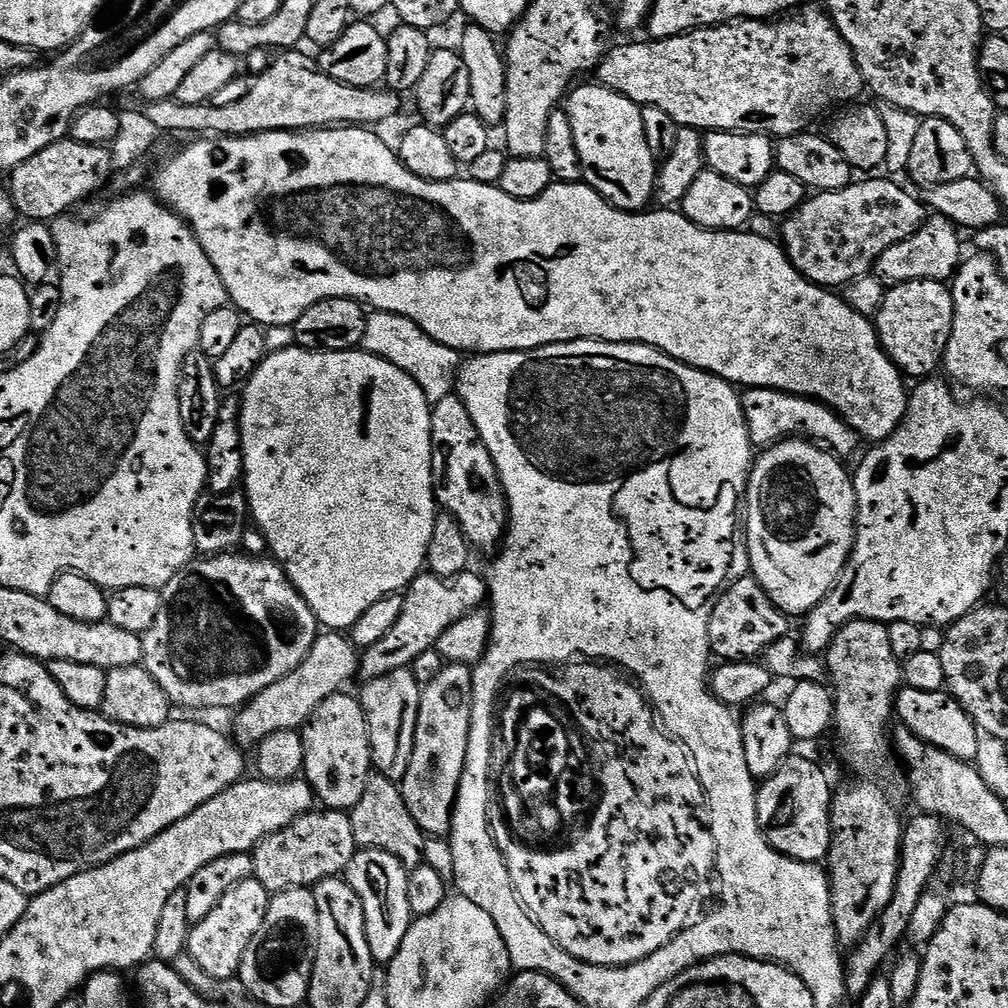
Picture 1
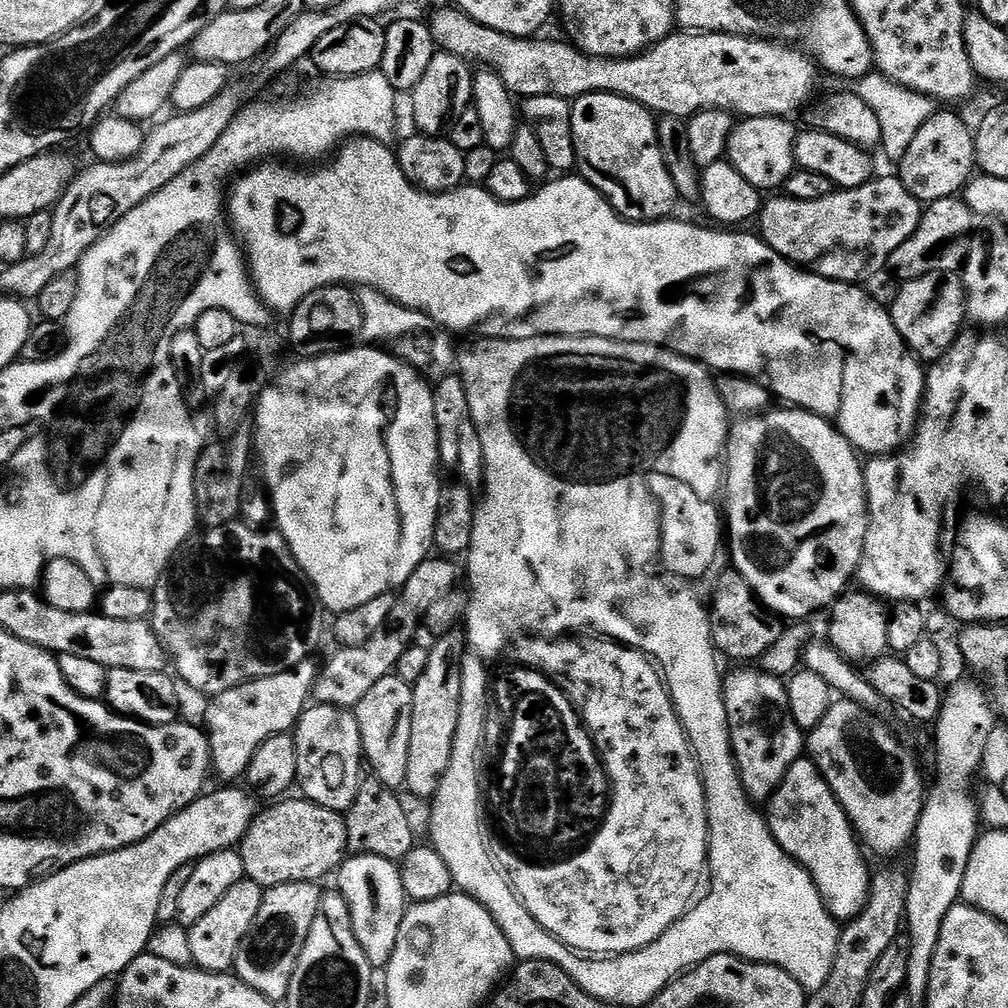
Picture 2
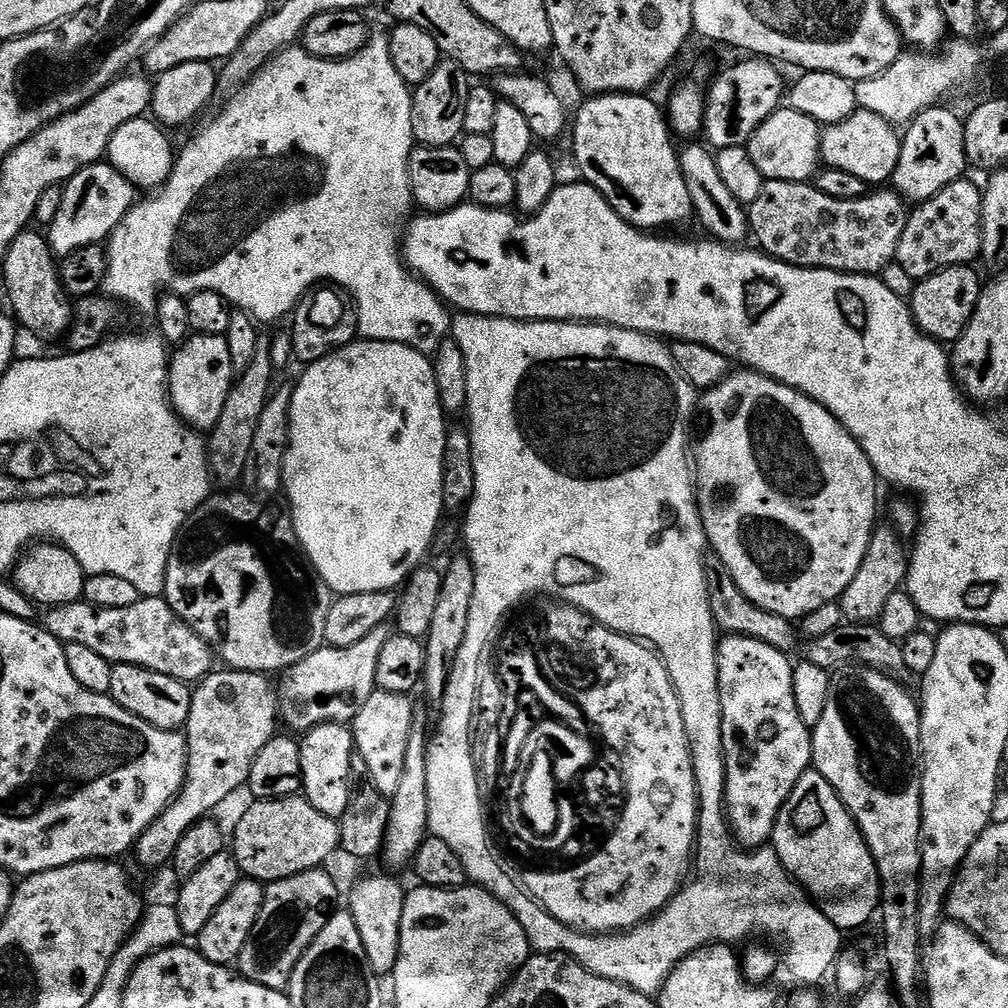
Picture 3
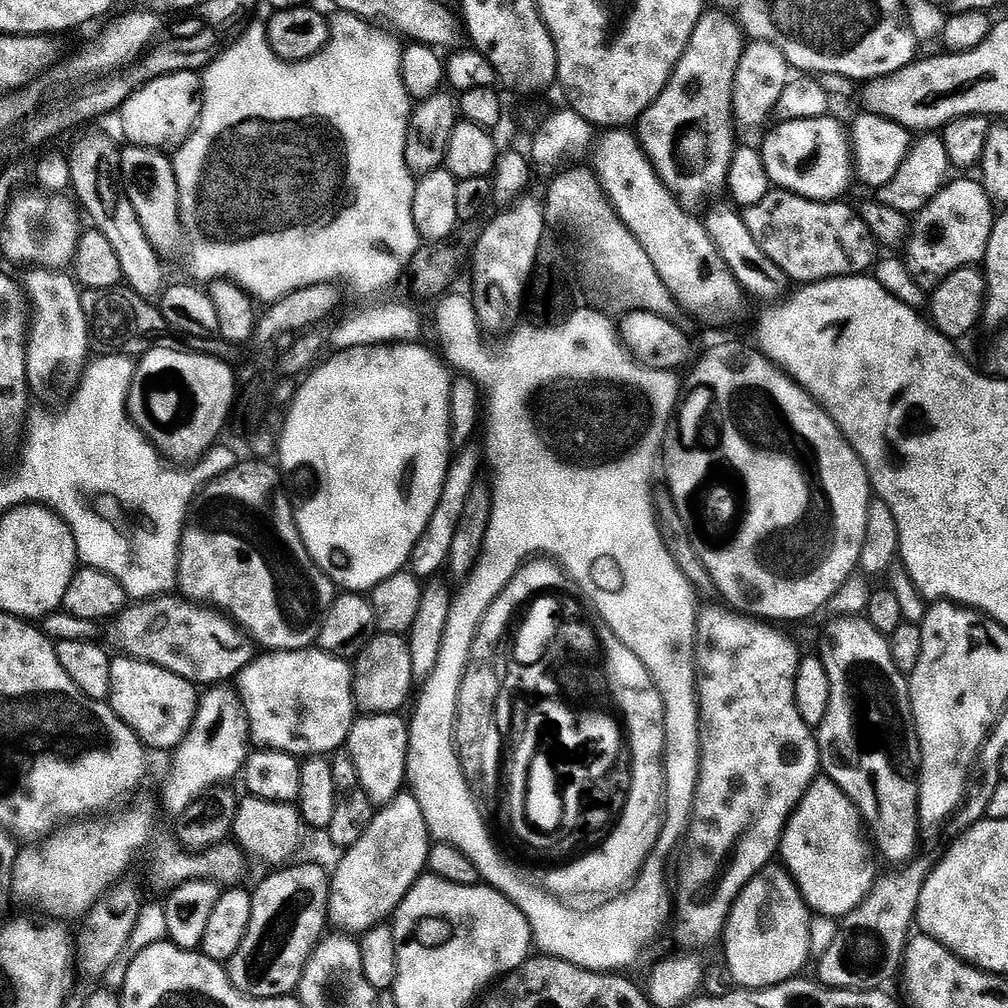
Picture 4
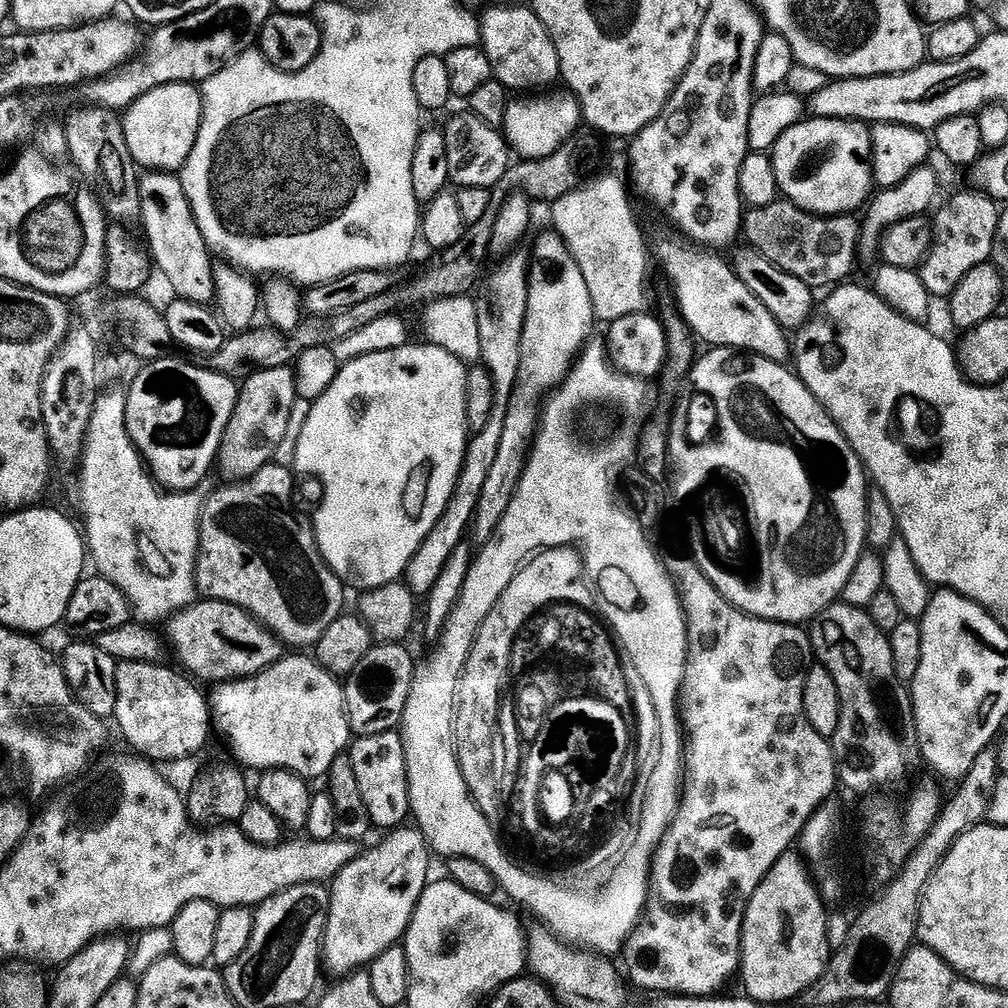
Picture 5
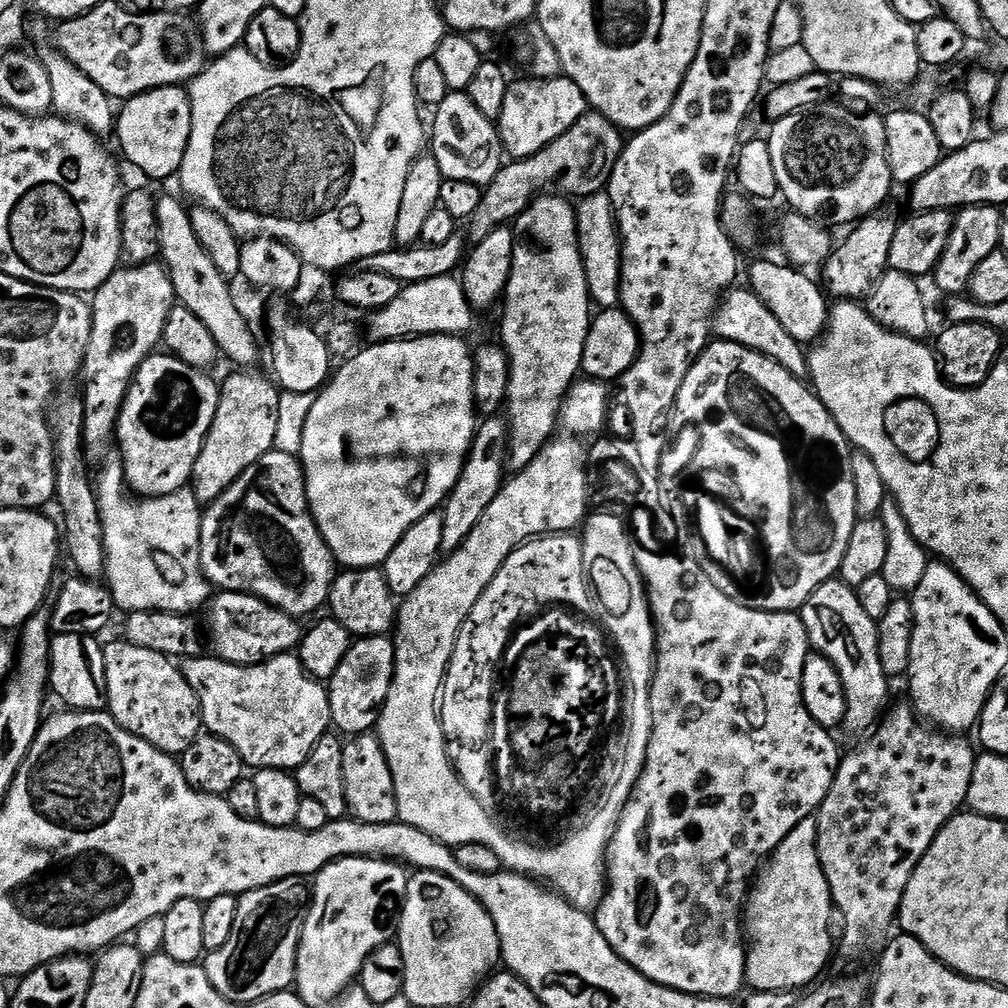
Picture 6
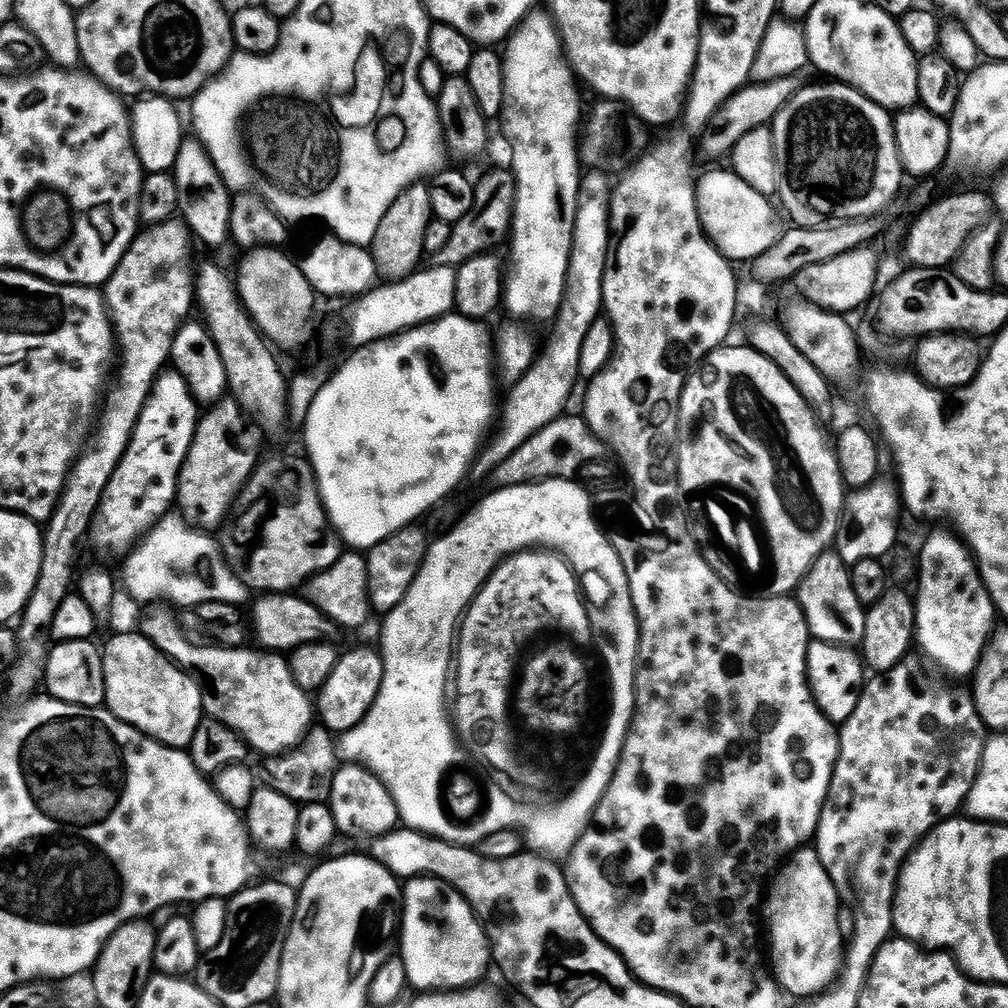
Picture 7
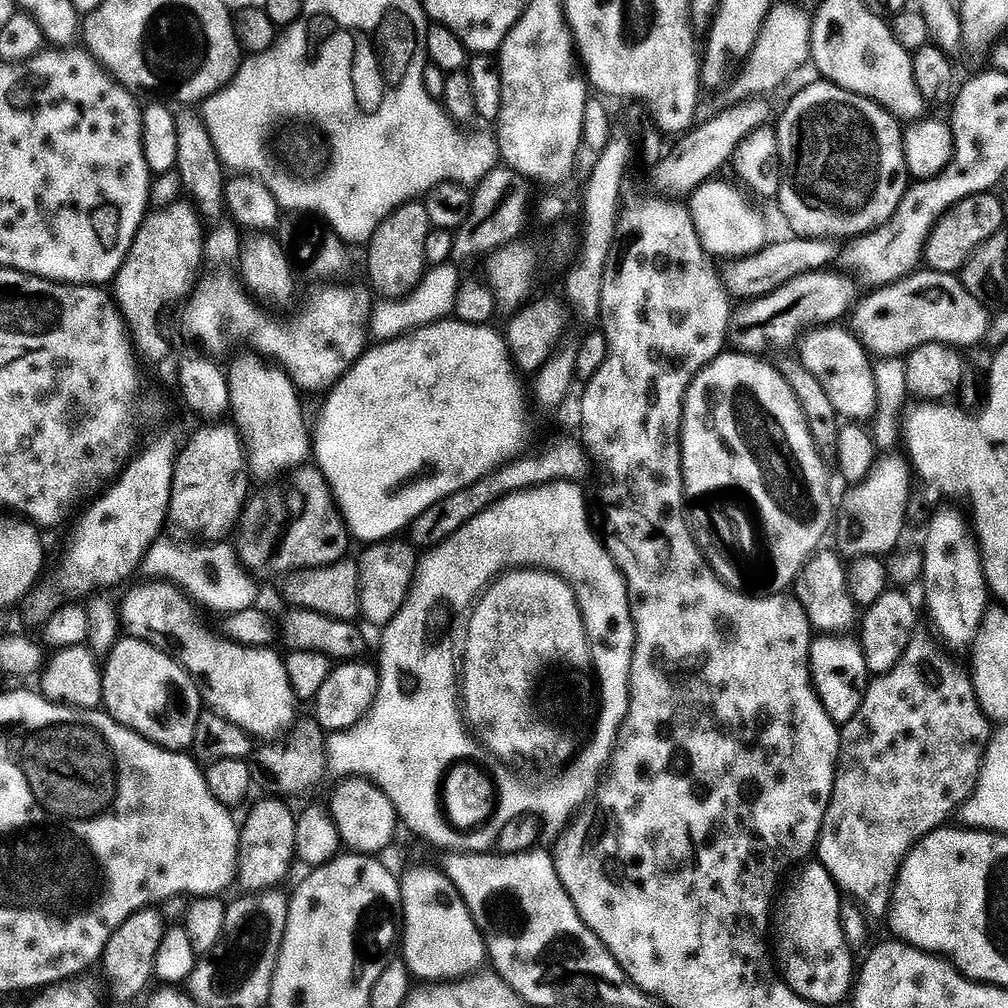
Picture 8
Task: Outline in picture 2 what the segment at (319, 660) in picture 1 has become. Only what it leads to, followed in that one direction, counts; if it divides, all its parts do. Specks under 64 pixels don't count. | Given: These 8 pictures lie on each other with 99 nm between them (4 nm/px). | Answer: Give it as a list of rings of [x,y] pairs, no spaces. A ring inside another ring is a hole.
[[[311,659],[277,676],[247,680],[244,684],[219,693],[208,708],[208,745],[212,748],[215,775],[234,782],[247,773],[258,749],[272,736],[283,736],[295,729],[300,715],[309,707],[318,679],[318,668]]]

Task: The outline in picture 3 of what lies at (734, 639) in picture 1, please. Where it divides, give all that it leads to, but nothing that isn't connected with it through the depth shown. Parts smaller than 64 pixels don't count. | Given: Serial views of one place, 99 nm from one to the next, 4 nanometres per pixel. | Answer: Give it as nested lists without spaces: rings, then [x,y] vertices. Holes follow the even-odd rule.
[[[714,554],[707,557],[704,565],[704,579],[708,589],[712,617],[721,633],[729,636],[749,636],[758,642],[766,642],[766,646],[774,646],[774,650],[792,654],[796,648],[797,625],[785,616],[767,612],[754,602],[750,602],[746,598],[746,594],[742,594],[742,590],[738,590],[732,577],[724,571],[724,563]]]

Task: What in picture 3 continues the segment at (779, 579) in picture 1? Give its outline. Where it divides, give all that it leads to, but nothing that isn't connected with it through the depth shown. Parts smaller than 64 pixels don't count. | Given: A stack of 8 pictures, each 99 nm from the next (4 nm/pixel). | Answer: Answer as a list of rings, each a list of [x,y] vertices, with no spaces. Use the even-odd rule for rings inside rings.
[[[733,371],[723,383],[707,389],[702,396],[703,407],[704,404],[708,407],[708,433],[705,434],[704,441],[700,444],[700,464],[698,460],[694,468],[694,489],[696,488],[696,500],[700,503],[698,520],[703,527],[710,548],[712,544],[711,551],[724,563],[724,571],[732,577],[732,581],[736,583],[738,590],[742,590],[742,594],[746,594],[746,598],[757,604],[762,610],[785,616],[788,620],[796,622],[806,614],[818,610],[818,606],[839,601],[840,597],[844,595],[846,586],[850,586],[854,574],[858,574],[858,566],[862,566],[862,558],[866,558],[866,550],[872,537],[872,530],[878,524],[878,520],[876,520],[876,484],[878,485],[878,477],[875,470],[872,469],[870,458],[866,458],[862,446],[858,446],[855,438],[821,404],[814,402],[809,396],[803,396],[801,392],[790,386],[780,384],[777,380],[771,380],[769,376],[764,376],[760,372],[736,371]],[[746,516],[776,518],[776,528],[786,528],[786,532],[784,532],[786,534],[786,586],[768,584],[760,576],[760,572],[752,566],[752,562],[746,558],[744,550],[740,548],[738,524]]]

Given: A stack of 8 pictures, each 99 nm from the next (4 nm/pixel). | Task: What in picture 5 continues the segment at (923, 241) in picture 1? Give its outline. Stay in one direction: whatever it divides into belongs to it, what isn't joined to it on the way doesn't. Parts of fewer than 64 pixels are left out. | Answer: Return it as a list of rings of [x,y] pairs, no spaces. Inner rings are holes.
[[[979,190],[971,191],[960,192],[935,209],[936,220],[934,216],[931,221],[931,247],[918,268],[922,282],[933,298],[951,297],[958,282],[970,274],[974,266],[989,263],[993,259],[992,251],[998,248],[1001,209],[991,196],[985,196]]]

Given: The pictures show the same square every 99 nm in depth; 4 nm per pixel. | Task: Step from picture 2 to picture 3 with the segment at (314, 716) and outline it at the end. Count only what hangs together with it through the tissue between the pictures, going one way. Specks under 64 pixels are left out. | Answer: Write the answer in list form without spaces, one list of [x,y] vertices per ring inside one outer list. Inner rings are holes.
[[[320,724],[316,728],[303,733],[302,739],[299,741],[300,758],[302,766],[302,795],[304,799],[310,802],[310,806],[314,806],[314,810],[318,810],[322,814],[339,818],[346,810],[346,806],[350,802],[354,791],[354,783],[352,784],[352,760],[354,764],[354,745],[352,742],[352,730],[348,724]]]

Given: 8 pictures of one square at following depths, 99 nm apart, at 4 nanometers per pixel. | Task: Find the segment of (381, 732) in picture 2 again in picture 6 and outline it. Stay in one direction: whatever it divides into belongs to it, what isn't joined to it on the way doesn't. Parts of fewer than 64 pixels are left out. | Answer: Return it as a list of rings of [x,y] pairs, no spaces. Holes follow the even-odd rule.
[[[356,734],[343,745],[342,778],[347,811],[362,824],[390,824],[397,819],[394,778],[380,739],[374,734]]]

